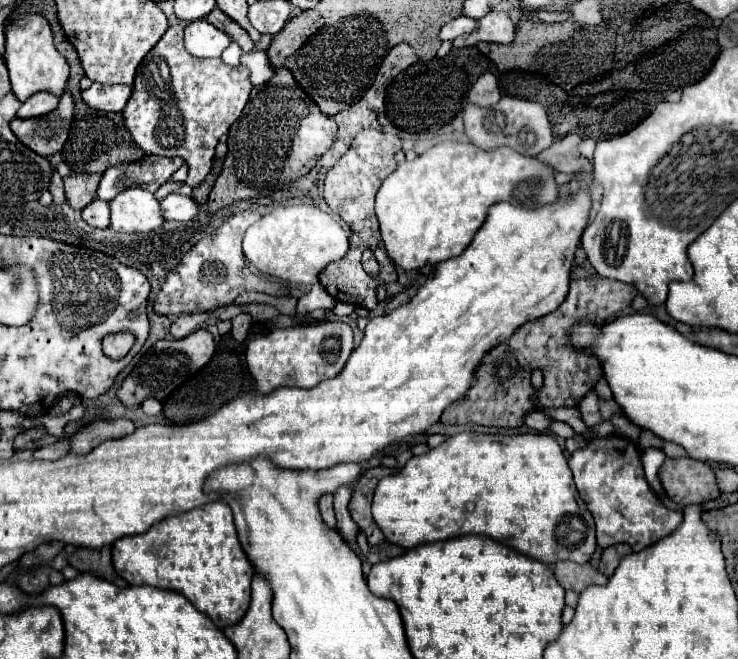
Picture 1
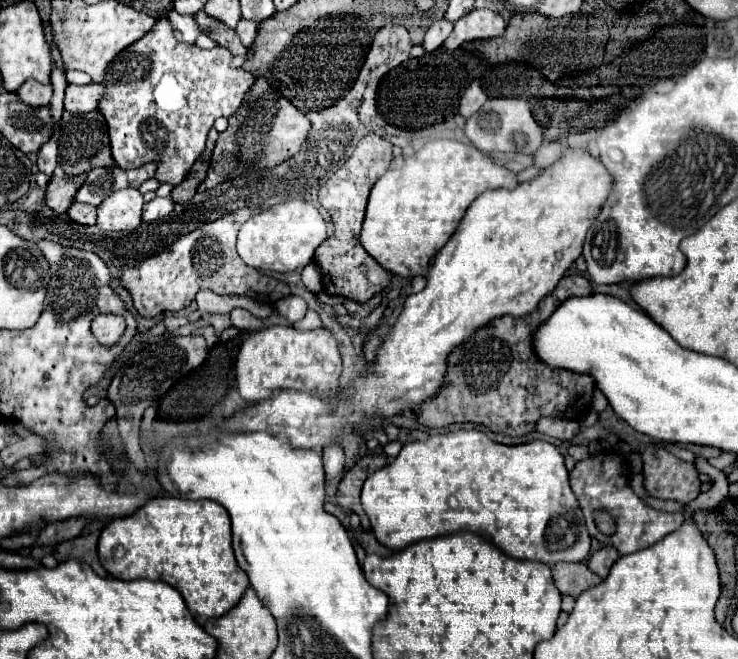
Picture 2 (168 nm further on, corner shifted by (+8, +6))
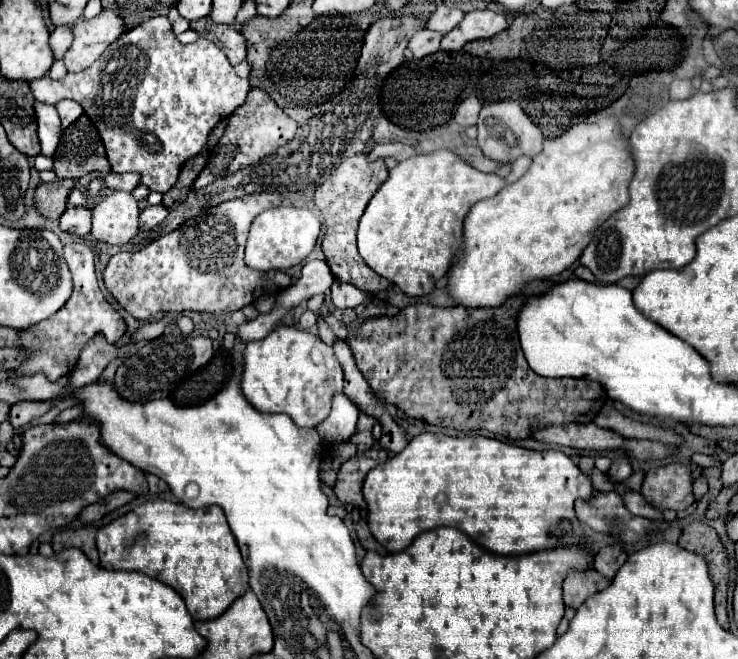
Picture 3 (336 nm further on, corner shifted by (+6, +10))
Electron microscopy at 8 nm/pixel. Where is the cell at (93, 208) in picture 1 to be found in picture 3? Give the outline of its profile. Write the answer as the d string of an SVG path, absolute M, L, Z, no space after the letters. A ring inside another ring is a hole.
M68 206L64 214L60 216L60 230L76 234L76 236L86 236L90 234L90 210L88 208L76 208Z

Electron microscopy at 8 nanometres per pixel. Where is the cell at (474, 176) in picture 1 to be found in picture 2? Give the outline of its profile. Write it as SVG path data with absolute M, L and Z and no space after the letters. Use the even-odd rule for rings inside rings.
M430 140L426 142L416 154L412 156L398 156L392 160L390 168L384 176L378 178L378 182L372 186L364 226L360 232L360 242L368 250L368 254L386 270L400 274L404 278L414 276L426 276L432 256L450 240L450 236L456 232L460 220L464 218L468 206L486 190L494 188L516 188L520 182L514 172L506 170L504 166L498 166L494 158L472 144L462 144L458 140Z

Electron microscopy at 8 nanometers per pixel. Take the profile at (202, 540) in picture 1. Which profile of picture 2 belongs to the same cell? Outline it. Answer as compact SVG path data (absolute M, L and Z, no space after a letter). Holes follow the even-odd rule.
M174 496L152 498L132 516L112 520L104 526L98 542L98 556L102 566L120 580L148 578L174 586L184 596L188 610L200 626L204 626L210 618L218 618L232 610L248 588L248 576L238 566L232 552L230 516L214 500L184 500Z

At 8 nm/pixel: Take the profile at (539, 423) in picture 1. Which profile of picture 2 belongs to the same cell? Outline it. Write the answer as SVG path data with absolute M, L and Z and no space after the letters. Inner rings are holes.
M540 418L536 422L536 430L550 438L570 440L580 430L580 426L578 426L578 422L566 420L566 418Z

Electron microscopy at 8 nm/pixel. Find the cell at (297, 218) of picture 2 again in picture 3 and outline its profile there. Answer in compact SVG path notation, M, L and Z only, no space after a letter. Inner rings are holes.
M278 206L256 216L246 242L246 264L254 270L286 270L306 260L316 246L320 220L308 208Z

